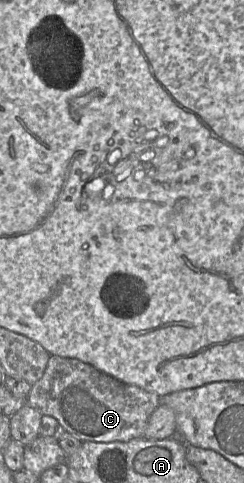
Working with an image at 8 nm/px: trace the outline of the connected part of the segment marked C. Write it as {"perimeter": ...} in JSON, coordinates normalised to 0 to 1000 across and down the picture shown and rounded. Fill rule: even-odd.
{"perimeter":[[[209,735],[164,787],[127,799],[111,836],[225,865],[332,915],[525,915],[586,907],[607,870],[660,822],[566,799],[504,793],[320,743]]]}

